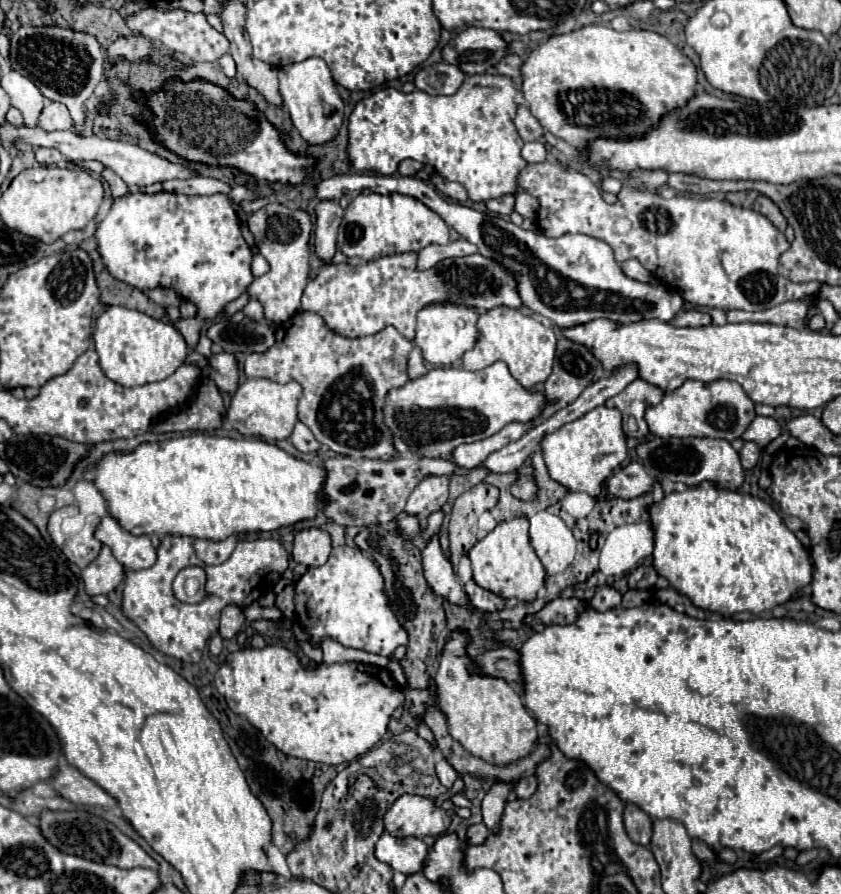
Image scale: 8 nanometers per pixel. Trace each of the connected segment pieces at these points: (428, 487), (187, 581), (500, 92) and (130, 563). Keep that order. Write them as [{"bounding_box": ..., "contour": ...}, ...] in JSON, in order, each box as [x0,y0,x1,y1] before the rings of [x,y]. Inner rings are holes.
[{"bounding_box":[398,476,448,536],"contour":[[[424,476],[416,484],[404,508],[406,518],[398,522],[400,532],[406,532],[406,536],[414,536],[420,532],[422,520],[426,520],[432,512],[440,510],[446,504],[448,482],[448,476]]]},{"bounding_box":[173,566,206,604],"contour":[[[191,566],[181,570],[173,582],[175,597],[183,603],[196,604],[206,596],[206,573],[203,568]]]},{"bounding_box":[348,74,526,200],"contour":[[[474,74],[466,76],[462,86],[452,96],[430,96],[422,90],[410,94],[394,88],[382,88],[362,98],[348,118],[348,158],[356,170],[368,170],[374,174],[394,174],[404,158],[412,158],[420,164],[432,166],[446,180],[460,182],[470,200],[490,200],[504,194],[514,194],[516,176],[526,166],[520,156],[522,138],[514,128],[514,102],[516,88],[508,76]]]},{"bounding_box":[96,514,156,570],"contour":[[[108,514],[102,518],[96,536],[102,544],[110,546],[114,558],[128,570],[150,568],[156,562],[156,548],[152,548],[150,538],[124,532],[118,522]]]}]

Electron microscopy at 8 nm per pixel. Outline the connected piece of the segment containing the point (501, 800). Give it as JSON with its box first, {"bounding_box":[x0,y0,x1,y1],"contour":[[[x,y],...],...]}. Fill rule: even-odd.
{"bounding_box":[482,782,514,834],"contour":[[[496,782],[492,784],[492,788],[486,792],[484,800],[482,800],[482,816],[484,816],[484,824],[486,828],[494,834],[498,832],[498,824],[504,812],[504,804],[508,794],[514,790],[514,782]]]}

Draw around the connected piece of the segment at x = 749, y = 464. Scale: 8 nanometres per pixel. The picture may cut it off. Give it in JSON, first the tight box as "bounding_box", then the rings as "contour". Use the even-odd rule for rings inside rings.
{"bounding_box":[740,442,760,470],"contour":[[[746,442],[744,448],[740,450],[740,460],[742,460],[742,466],[748,470],[748,468],[754,468],[756,462],[760,458],[760,448],[754,444],[754,442]]]}

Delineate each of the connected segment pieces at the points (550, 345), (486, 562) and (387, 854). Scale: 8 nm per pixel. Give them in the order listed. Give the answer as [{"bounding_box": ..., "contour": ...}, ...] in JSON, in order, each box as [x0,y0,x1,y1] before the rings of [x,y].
[{"bounding_box":[462,306,556,388],"contour":[[[498,306],[480,314],[478,330],[482,332],[482,338],[478,340],[474,350],[462,356],[462,366],[466,370],[482,370],[496,360],[504,360],[510,368],[510,374],[524,388],[534,388],[538,382],[544,382],[550,376],[556,352],[556,334],[552,326],[534,320],[534,316],[526,310]]]},{"bounding_box":[468,518,546,602],"contour":[[[514,518],[514,520],[500,522],[482,540],[478,540],[468,554],[472,560],[474,582],[478,586],[482,586],[484,590],[490,590],[498,596],[530,602],[536,598],[538,590],[544,586],[546,572],[544,572],[542,562],[538,560],[534,548],[530,546],[526,518]]]},{"bounding_box":[376,832,430,874],"contour":[[[384,832],[376,844],[376,858],[380,862],[386,862],[398,872],[416,874],[424,868],[428,850],[430,850],[428,844],[420,838],[414,838],[414,836],[396,838]]]}]

